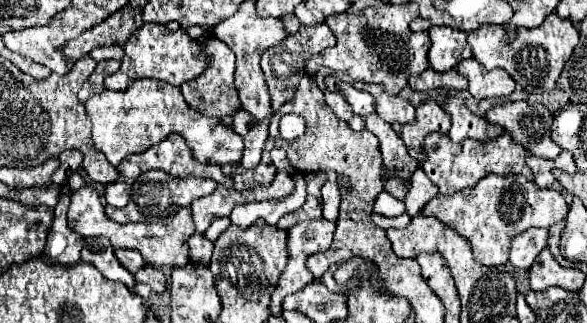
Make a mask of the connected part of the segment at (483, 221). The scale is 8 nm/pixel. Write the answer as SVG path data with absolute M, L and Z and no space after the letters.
M486 175L476 187L458 191L456 195L438 195L422 209L424 215L432 215L458 235L466 237L472 245L474 259L498 267L508 263L510 241L530 227L552 227L568 215L568 205L564 197L554 189L540 189L536 183L528 181L522 175Z

